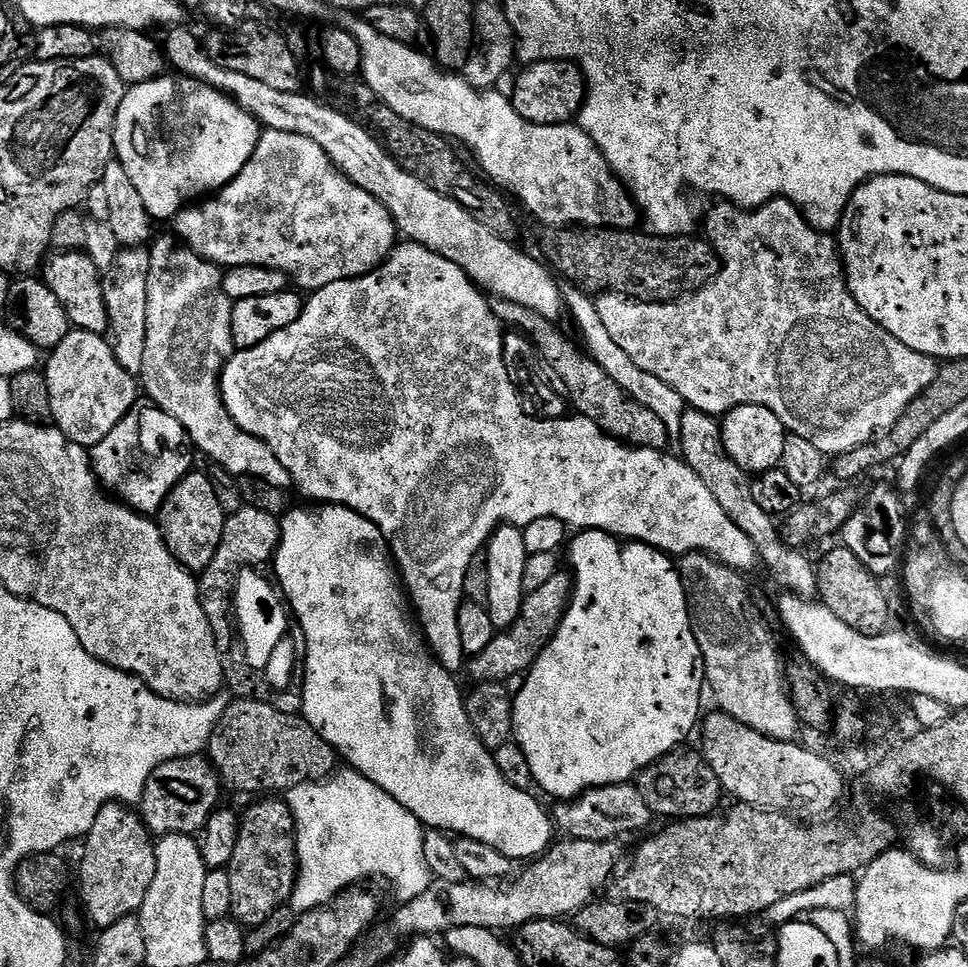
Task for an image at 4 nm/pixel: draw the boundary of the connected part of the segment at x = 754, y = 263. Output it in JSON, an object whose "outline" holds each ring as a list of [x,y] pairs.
{"outline":[[[774,199],[767,200],[761,208],[717,208],[710,218],[710,234],[716,245],[719,245],[720,252],[723,252],[729,263],[730,292],[724,296],[720,290],[708,288],[694,296],[692,300],[682,300],[672,306],[643,306],[639,300],[627,296],[619,296],[614,292],[605,292],[595,297],[599,317],[603,325],[609,331],[610,338],[630,354],[630,358],[642,370],[654,374],[654,378],[662,378],[666,386],[674,386],[678,394],[684,400],[685,405],[697,408],[708,416],[717,418],[723,417],[732,408],[753,404],[754,406],[765,407],[772,411],[784,424],[785,429],[794,435],[801,435],[807,442],[816,446],[825,457],[835,458],[844,452],[855,448],[865,448],[867,444],[873,443],[877,438],[890,431],[902,418],[904,411],[934,382],[938,371],[938,362],[932,356],[918,354],[918,350],[910,350],[910,346],[902,346],[894,334],[890,334],[878,322],[874,322],[861,310],[858,302],[852,297],[852,291],[848,288],[848,281],[844,275],[844,261],[838,247],[838,240],[835,235],[827,232],[818,232],[813,228],[808,219],[797,204],[788,200]]]}

